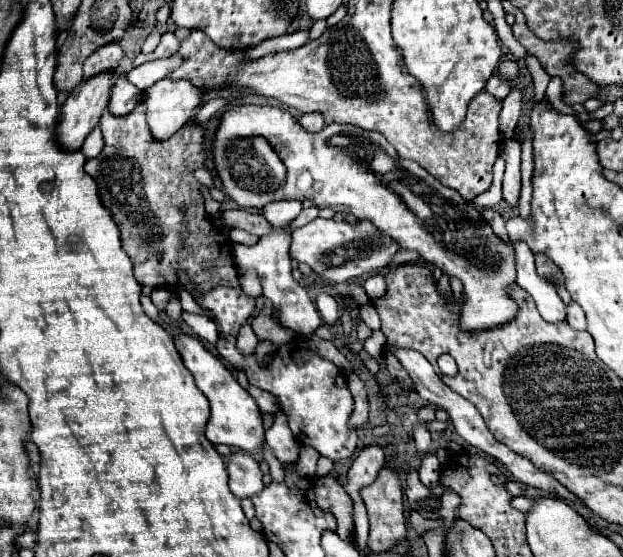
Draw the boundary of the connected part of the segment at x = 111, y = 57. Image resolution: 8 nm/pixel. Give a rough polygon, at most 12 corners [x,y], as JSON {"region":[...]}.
{"region":[[117,42],[97,48],[83,64],[85,78],[117,70],[123,50]]}

